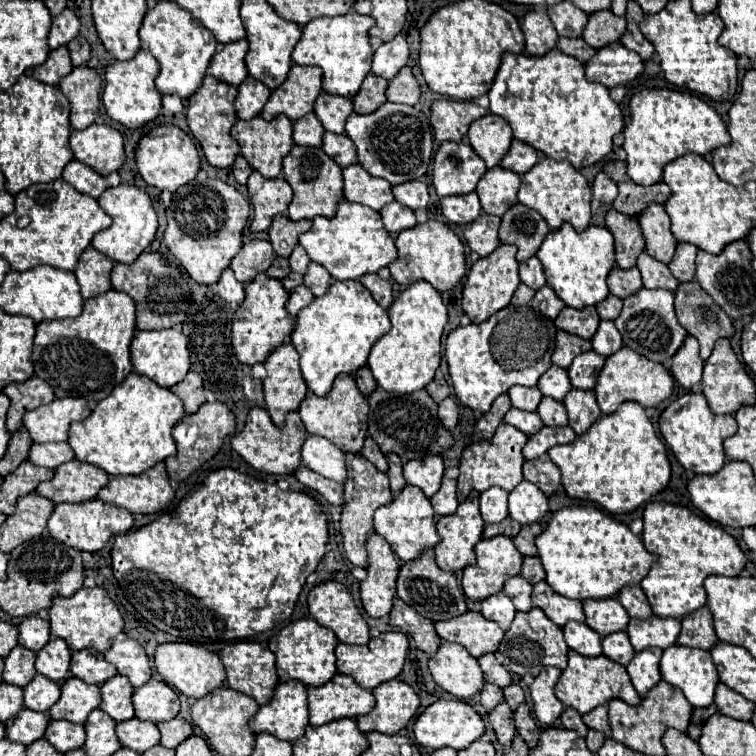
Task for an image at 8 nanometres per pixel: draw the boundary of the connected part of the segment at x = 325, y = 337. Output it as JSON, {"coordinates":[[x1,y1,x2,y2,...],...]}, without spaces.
{"coordinates":[[335,280,325,296,315,298,295,318,291,344,301,354,301,374,307,388,317,396,325,396,337,374,353,374,367,362,371,346,389,328,387,310,373,300,371,292,359,280]]}

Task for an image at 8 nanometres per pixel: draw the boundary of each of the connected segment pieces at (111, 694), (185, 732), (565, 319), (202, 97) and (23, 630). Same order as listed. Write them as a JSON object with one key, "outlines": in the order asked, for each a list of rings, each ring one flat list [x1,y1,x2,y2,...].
{"outlines":[[[117,674,101,684,99,708,105,710,115,722,129,720,135,716,133,704,131,704,131,694,133,694,133,686,129,684,129,680,125,676]],[[173,718,169,722,159,722,157,724,161,732,161,746,165,748,177,748,187,736,193,734,193,726,181,718]],[[567,306,555,318,555,324,557,324,559,330,565,330,565,332,575,334,575,336,585,338,585,340,593,338,593,334,597,332,597,324,599,322,601,322,601,318,597,316,595,306,581,308,581,310]],[[205,76,201,88,189,96,189,106,187,106,187,124,191,134,195,136,195,140,199,140,205,158,209,160,209,164,217,166,217,168,229,168,235,160,235,156,239,154,239,144,237,140,233,140,233,136,229,134,231,126,235,124,237,116,233,112,233,100,237,96,237,88,229,86,227,96,219,96,215,92,219,80,215,80,213,76]],[[27,616,19,624,19,644,37,652,49,642,49,622,39,616]]]}

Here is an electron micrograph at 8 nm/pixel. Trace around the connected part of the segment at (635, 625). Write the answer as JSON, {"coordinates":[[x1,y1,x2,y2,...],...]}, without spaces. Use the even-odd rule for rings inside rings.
{"coordinates":[[649,616,647,620,631,618,627,626,627,636,635,650,645,650,649,646,669,648,677,642,677,634,681,630,681,622,677,618,659,618]]}

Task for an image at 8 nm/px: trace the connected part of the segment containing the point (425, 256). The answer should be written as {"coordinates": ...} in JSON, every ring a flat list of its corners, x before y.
{"coordinates":[[427,220,425,224,417,224,409,230,399,232,395,246,399,250,399,258,389,264,391,276,401,286,409,286,417,280,429,282,437,292,451,290,465,276,465,246,457,238,457,234,443,222]]}

